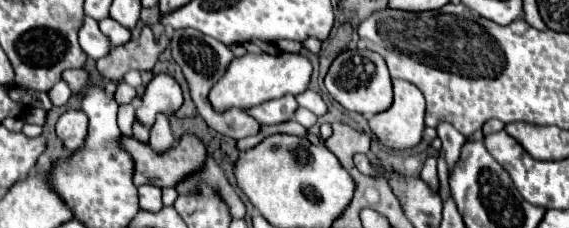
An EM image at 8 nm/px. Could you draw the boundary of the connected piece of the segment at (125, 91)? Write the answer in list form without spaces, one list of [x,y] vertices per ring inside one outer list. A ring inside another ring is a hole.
[[[119,82],[117,84],[117,92],[115,92],[115,100],[117,104],[127,104],[135,98],[135,90],[127,84],[127,82]]]

